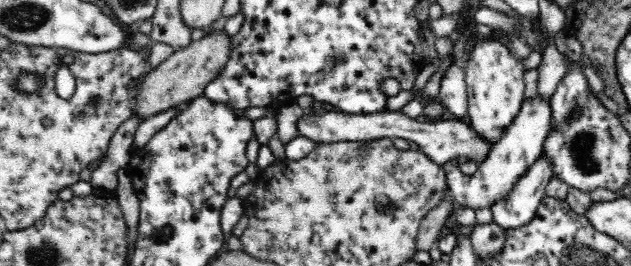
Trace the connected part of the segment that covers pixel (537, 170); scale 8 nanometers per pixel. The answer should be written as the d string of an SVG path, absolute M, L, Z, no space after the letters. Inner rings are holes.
M542 152L536 164L515 182L507 198L491 206L494 222L503 229L515 229L526 226L535 218L537 206L546 196L547 184L553 178L553 163Z

